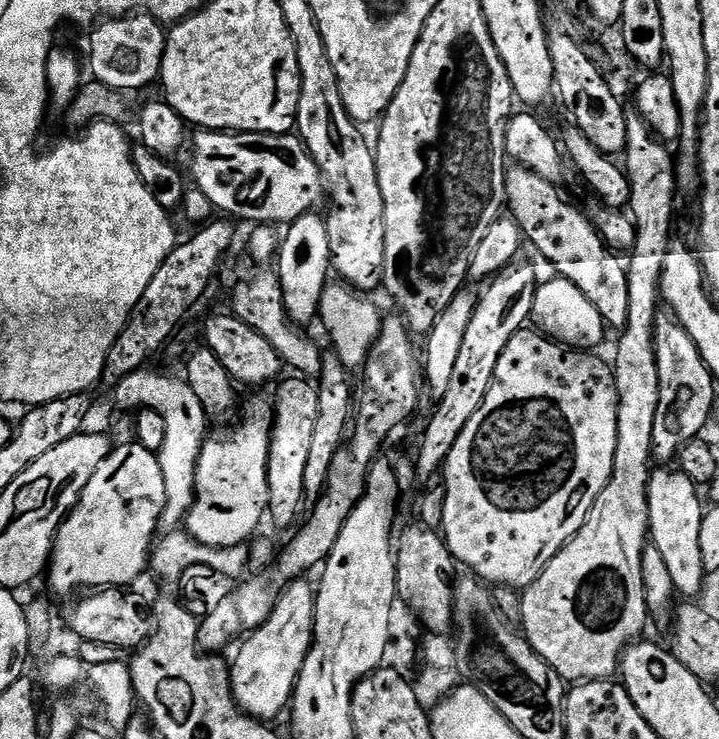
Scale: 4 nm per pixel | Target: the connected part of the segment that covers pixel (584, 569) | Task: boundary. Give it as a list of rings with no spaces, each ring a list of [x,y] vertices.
[[[632,110],[627,113],[626,144],[622,153],[622,167],[624,172],[628,175],[628,181],[630,182],[630,194],[632,195],[630,217],[636,226],[636,241],[634,242],[634,246],[626,260],[626,267],[628,269],[628,285],[630,286],[630,314],[626,320],[626,327],[624,327],[624,329],[619,333],[620,341],[616,344],[616,360],[614,359],[616,390],[620,393],[620,401],[618,402],[618,446],[614,450],[614,470],[610,474],[610,482],[606,482],[602,494],[598,494],[598,498],[594,502],[594,506],[590,510],[590,514],[586,518],[582,530],[566,545],[566,547],[562,550],[558,550],[558,554],[554,554],[554,558],[550,563],[548,563],[546,570],[542,570],[542,574],[533,582],[532,585],[529,586],[529,588],[523,589],[520,597],[522,608],[522,635],[524,639],[530,642],[530,646],[536,651],[536,653],[538,653],[540,657],[542,657],[542,659],[544,659],[545,662],[549,664],[549,666],[551,666],[551,668],[558,673],[562,679],[564,679],[565,682],[607,680],[615,677],[620,666],[620,657],[624,655],[624,651],[626,651],[633,642],[639,641],[641,637],[643,637],[640,635],[643,634],[644,627],[649,627],[650,624],[648,603],[646,602],[644,583],[642,582],[642,554],[650,540],[647,510],[647,486],[648,480],[654,469],[652,439],[654,438],[654,418],[658,414],[658,362],[656,361],[656,347],[654,346],[652,333],[656,327],[658,305],[661,303],[660,279],[662,278],[662,262],[666,262],[668,245],[674,236],[674,233],[672,233],[672,215],[676,212],[676,184],[678,185],[678,177],[676,174],[677,163],[674,161],[674,152],[672,156],[672,152],[668,148],[671,147],[669,147],[665,141],[661,140],[660,137],[653,134],[648,123],[641,118],[639,112]]]

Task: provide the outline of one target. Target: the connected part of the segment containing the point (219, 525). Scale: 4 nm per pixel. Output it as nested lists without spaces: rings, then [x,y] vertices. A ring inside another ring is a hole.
[[[256,400],[252,404],[252,409],[248,412],[248,417],[244,420],[244,424],[230,429],[229,432],[222,433],[221,436],[214,437],[215,435],[213,435],[211,438],[205,439],[200,451],[200,457],[198,458],[198,466],[196,467],[196,501],[192,504],[192,508],[188,511],[186,517],[186,531],[198,542],[214,548],[236,547],[239,544],[251,541],[257,535],[258,529],[256,527],[263,520],[266,520],[266,513],[268,511],[268,451],[270,450],[270,442],[272,441],[273,415],[274,408],[269,401],[267,404],[264,400]]]

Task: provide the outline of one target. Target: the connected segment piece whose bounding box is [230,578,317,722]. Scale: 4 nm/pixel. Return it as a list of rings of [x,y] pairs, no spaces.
[[[293,580],[280,593],[268,621],[239,645],[240,653],[236,661],[231,661],[232,693],[240,708],[261,722],[272,722],[283,708],[285,711],[291,705],[296,679],[312,648],[317,589],[310,581]]]

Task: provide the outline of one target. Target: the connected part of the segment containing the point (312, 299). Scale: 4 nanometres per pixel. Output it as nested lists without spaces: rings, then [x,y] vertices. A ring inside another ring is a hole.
[[[315,211],[308,212],[287,225],[285,232],[288,233],[283,233],[278,259],[274,264],[282,286],[282,298],[286,302],[286,314],[297,326],[317,323],[322,294],[330,283],[328,272],[330,276],[333,271],[328,222],[323,215],[316,215]]]

